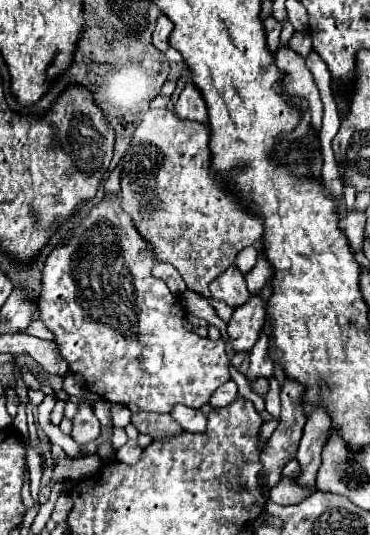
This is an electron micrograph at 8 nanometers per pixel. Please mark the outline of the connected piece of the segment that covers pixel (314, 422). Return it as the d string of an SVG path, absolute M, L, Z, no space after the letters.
M316 409L316 413L312 413L304 425L304 435L296 455L296 461L300 463L300 475L296 477L296 483L304 489L316 487L316 473L322 461L320 451L326 443L328 429L330 429L330 417L322 409Z

